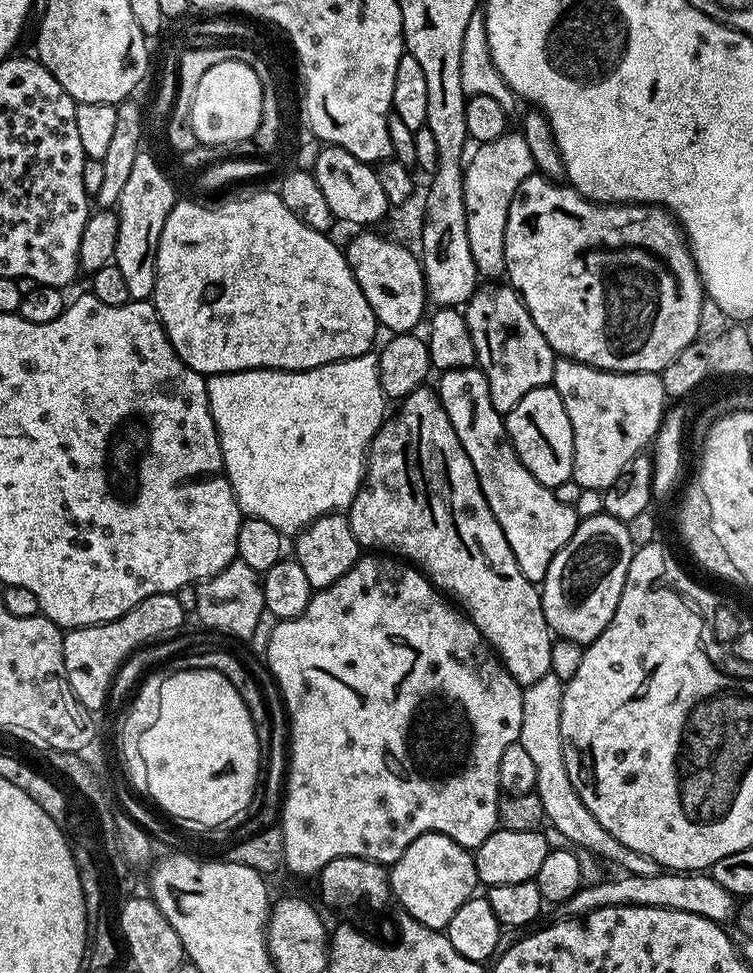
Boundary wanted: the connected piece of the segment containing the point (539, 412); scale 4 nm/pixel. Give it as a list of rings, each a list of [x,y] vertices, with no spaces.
[[[549,386],[530,390],[530,394],[526,394],[526,398],[522,398],[522,402],[504,416],[504,426],[522,466],[526,466],[542,486],[553,489],[572,479],[574,430],[570,426],[570,414],[566,414],[566,406],[562,406],[562,398],[556,388]]]

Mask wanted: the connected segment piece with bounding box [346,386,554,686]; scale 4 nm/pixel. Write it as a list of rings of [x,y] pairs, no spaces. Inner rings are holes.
[[[428,386],[419,388],[408,395],[406,399],[399,401],[397,408],[400,409],[393,416],[391,413],[384,423],[380,425],[379,430],[376,431],[375,438],[372,439],[371,446],[368,447],[368,462],[364,473],[364,482],[360,485],[351,508],[347,509],[346,512],[350,522],[350,530],[354,530],[354,538],[360,544],[361,549],[383,550],[385,553],[395,554],[397,557],[418,566],[420,571],[440,589],[441,593],[447,594],[463,609],[468,619],[471,620],[472,625],[484,635],[484,639],[494,649],[497,657],[502,661],[504,669],[516,679],[517,684],[527,686],[538,682],[538,678],[542,678],[552,670],[550,666],[550,650],[554,639],[542,610],[540,588],[528,581],[526,574],[522,574],[522,570],[518,570],[514,550],[510,550],[510,542],[506,542],[506,534],[502,534],[502,526],[498,522],[498,518],[494,518],[494,514],[482,494],[478,474],[474,470],[474,466],[470,462],[470,458],[466,454],[466,450],[462,446],[462,442],[458,438],[458,434],[454,430],[454,426],[450,422],[450,418],[446,414],[437,393]]]

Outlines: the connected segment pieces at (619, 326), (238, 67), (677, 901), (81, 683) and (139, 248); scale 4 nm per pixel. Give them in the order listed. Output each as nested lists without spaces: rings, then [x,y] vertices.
[[[539,174],[528,176],[518,186],[517,193],[510,202],[505,230],[505,273],[507,283],[520,293],[521,300],[528,307],[530,318],[534,318],[534,326],[542,330],[546,342],[557,357],[576,360],[579,364],[589,364],[591,368],[600,368],[604,372],[660,374],[700,335],[699,315],[706,297],[704,284],[700,280],[695,262],[692,261],[688,241],[675,216],[659,204],[597,204],[596,201],[581,196],[567,183],[547,180]]]
[[[247,59],[218,62],[198,78],[198,90],[195,91],[191,107],[190,119],[193,122],[193,133],[202,144],[230,144],[239,146],[243,140],[251,141],[258,130],[262,118],[263,90],[258,74],[254,74],[251,63]]]
[[[661,872],[658,875],[632,875],[627,874],[620,875],[620,878],[604,878],[595,884],[583,885],[581,887],[580,895],[577,895],[571,904],[563,907],[563,915],[568,918],[579,918],[586,913],[594,911],[594,909],[605,908],[612,905],[648,905],[655,908],[662,909],[678,909],[683,912],[698,914],[710,918],[716,923],[727,923],[733,919],[736,912],[736,898],[722,886],[719,886],[718,882],[714,882],[710,874],[699,873],[673,873],[673,872]]]
[[[163,592],[139,600],[117,620],[65,631],[62,654],[66,662],[66,678],[70,682],[70,690],[78,698],[80,707],[96,714],[107,702],[108,691],[111,690],[120,667],[127,662],[128,656],[134,655],[139,648],[144,648],[147,644],[160,644],[163,640],[178,635],[184,619],[186,613],[175,594]]]
[[[142,150],[138,158],[134,158],[134,167],[126,187],[122,189],[122,198],[118,205],[118,246],[116,247],[115,264],[122,270],[122,278],[126,281],[126,290],[133,300],[151,301],[152,291],[156,285],[156,251],[162,238],[162,226],[166,226],[166,218],[175,206],[178,193],[172,189],[166,173],[160,164]]]

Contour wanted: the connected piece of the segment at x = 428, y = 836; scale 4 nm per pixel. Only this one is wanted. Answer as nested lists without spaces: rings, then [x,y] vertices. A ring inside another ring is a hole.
[[[427,832],[406,846],[404,853],[391,865],[388,881],[395,903],[400,903],[407,915],[414,917],[422,926],[444,930],[450,918],[454,918],[458,906],[477,891],[476,858],[469,849],[454,842],[454,838]]]

